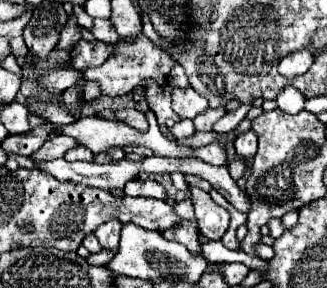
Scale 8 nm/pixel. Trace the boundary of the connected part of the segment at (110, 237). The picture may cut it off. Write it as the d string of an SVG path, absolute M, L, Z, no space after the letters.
M107 222L95 230L95 236L103 250L117 252L119 248L119 234L121 234L121 224L119 222Z

